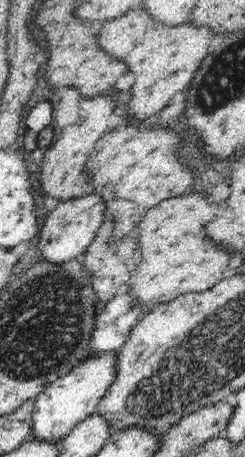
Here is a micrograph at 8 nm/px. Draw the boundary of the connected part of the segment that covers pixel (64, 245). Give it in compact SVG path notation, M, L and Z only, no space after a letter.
M100 192L62 200L49 213L50 215L44 223L44 229L42 229L40 251L42 251L44 260L50 260L54 263L70 261L84 255L86 248L94 241L94 237L98 235L98 229L107 218L106 202L104 202L104 196Z

